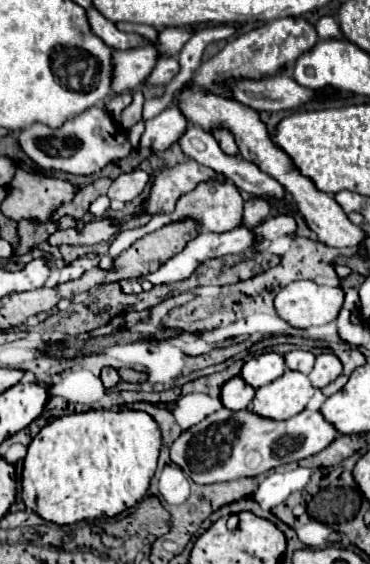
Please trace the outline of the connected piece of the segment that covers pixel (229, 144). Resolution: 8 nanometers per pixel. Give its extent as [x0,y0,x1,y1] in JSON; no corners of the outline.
[211,127,237,155]

